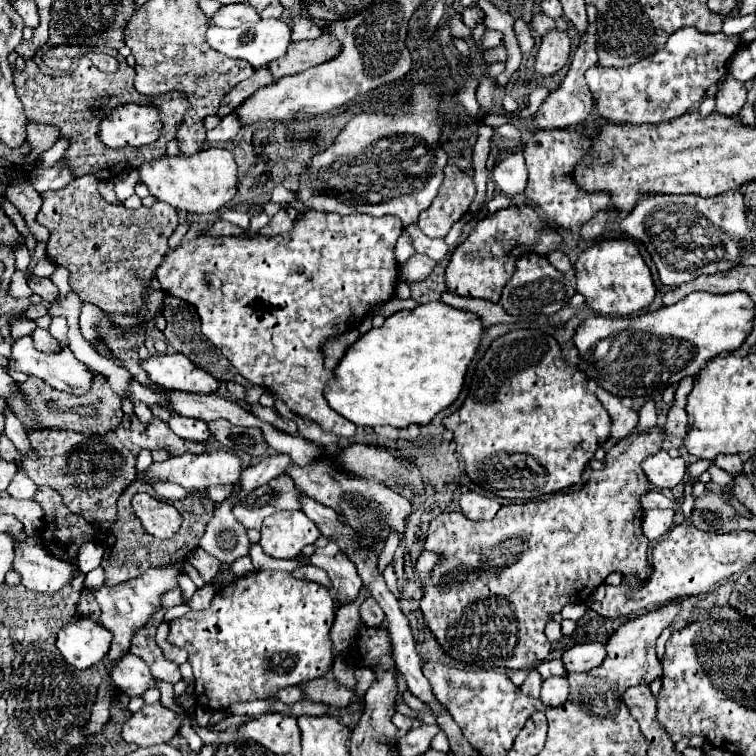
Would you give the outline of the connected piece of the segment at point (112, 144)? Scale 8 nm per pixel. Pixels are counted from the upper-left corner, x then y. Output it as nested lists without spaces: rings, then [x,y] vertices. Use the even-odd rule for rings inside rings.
[[[126,104],[100,122],[98,138],[109,148],[142,148],[152,144],[160,136],[160,130],[162,122],[154,106]]]

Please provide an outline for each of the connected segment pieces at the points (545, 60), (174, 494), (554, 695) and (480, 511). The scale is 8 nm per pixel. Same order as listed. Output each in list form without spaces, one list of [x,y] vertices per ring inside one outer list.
[[[550,30],[550,34],[542,36],[540,50],[536,54],[536,70],[546,76],[554,74],[566,66],[570,58],[570,40],[562,30]]]
[[[157,482],[153,484],[153,488],[158,495],[170,500],[179,500],[187,496],[187,491],[175,483]]]
[[[548,678],[542,682],[542,702],[546,706],[562,706],[570,694],[568,678]]]
[[[466,492],[460,498],[460,506],[466,518],[470,520],[492,520],[496,516],[496,512],[500,510],[498,500],[486,498],[478,492]]]

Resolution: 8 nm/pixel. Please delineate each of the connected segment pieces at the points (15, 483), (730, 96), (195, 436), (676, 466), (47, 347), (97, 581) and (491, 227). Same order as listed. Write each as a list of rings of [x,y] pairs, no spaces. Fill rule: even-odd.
[[[18,470],[16,476],[14,476],[14,480],[12,480],[10,486],[8,486],[8,494],[10,494],[12,498],[20,498],[20,500],[24,500],[24,498],[32,498],[36,488],[38,488],[38,486],[26,476],[26,472]]]
[[[722,78],[716,94],[716,110],[724,116],[738,116],[738,112],[746,104],[746,92],[746,86],[736,78]]]
[[[172,414],[168,418],[168,426],[174,434],[178,434],[180,438],[192,440],[192,442],[206,442],[210,438],[210,430],[208,424],[196,418],[186,418],[180,414]]]
[[[666,450],[646,458],[642,462],[642,470],[648,476],[650,484],[656,488],[674,488],[684,480],[686,462],[684,458],[670,458]]]
[[[36,328],[30,336],[32,336],[34,346],[36,346],[38,350],[42,350],[42,352],[58,352],[56,340],[52,338],[52,334],[50,334],[48,330]]]
[[[94,568],[92,572],[86,574],[84,588],[98,588],[98,586],[102,586],[102,582],[104,582],[104,570],[102,568]]]
[[[512,204],[504,210],[498,210],[496,214],[486,216],[484,220],[476,222],[468,238],[452,252],[450,264],[446,268],[448,292],[498,302],[502,288],[512,278],[516,260],[526,252],[536,252],[540,256],[554,252],[554,228],[550,224],[544,226],[544,220],[524,204]]]

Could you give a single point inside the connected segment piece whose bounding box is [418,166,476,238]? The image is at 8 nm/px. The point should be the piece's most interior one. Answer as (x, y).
(457, 191)

